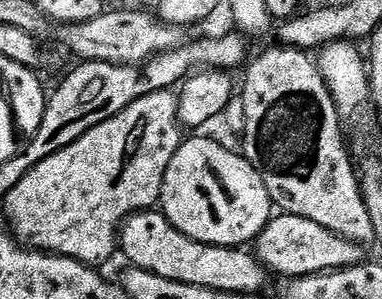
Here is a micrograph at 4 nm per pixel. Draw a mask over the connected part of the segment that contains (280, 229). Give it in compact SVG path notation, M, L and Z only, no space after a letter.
M284 212L270 217L263 232L255 240L255 257L266 271L282 274L282 279L302 278L308 274L324 274L327 270L343 270L346 266L355 266L362 261L362 247L351 240L343 240L343 236L335 236L323 224L315 224L315 220L303 220L303 216L295 216Z

